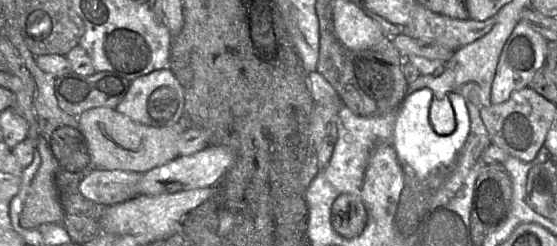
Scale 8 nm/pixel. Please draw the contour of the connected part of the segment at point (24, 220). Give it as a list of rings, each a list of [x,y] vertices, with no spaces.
[[[37,139],[41,164],[31,182],[23,209],[20,225],[32,229],[42,224],[63,224],[64,213],[54,181],[54,164],[46,140]]]

